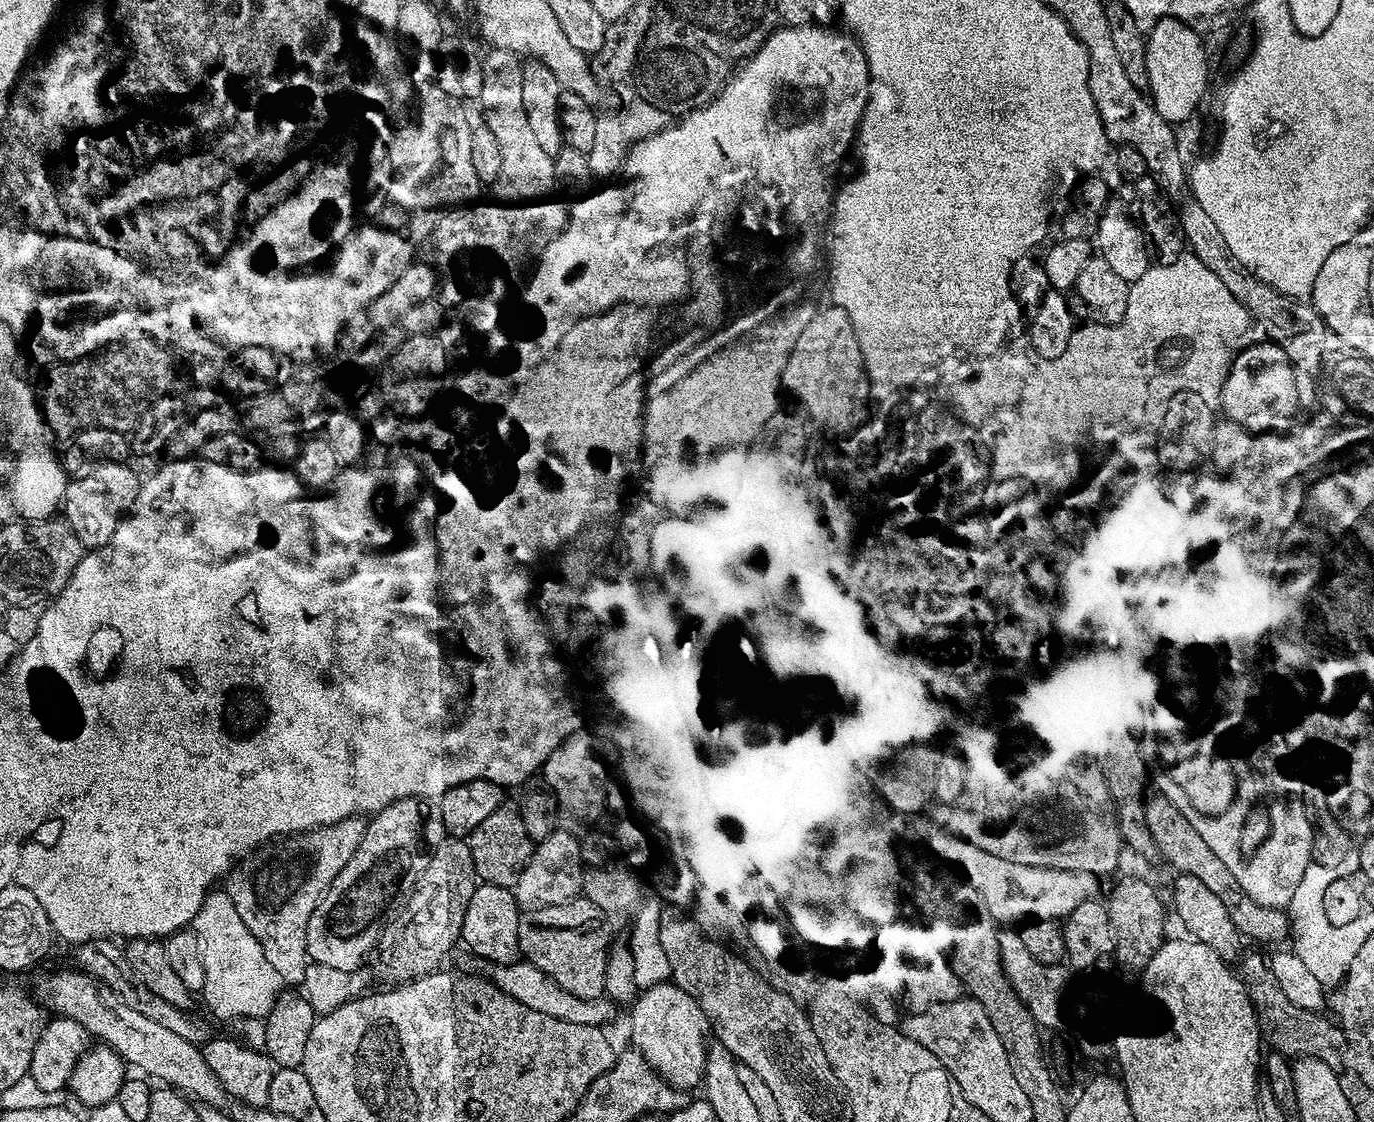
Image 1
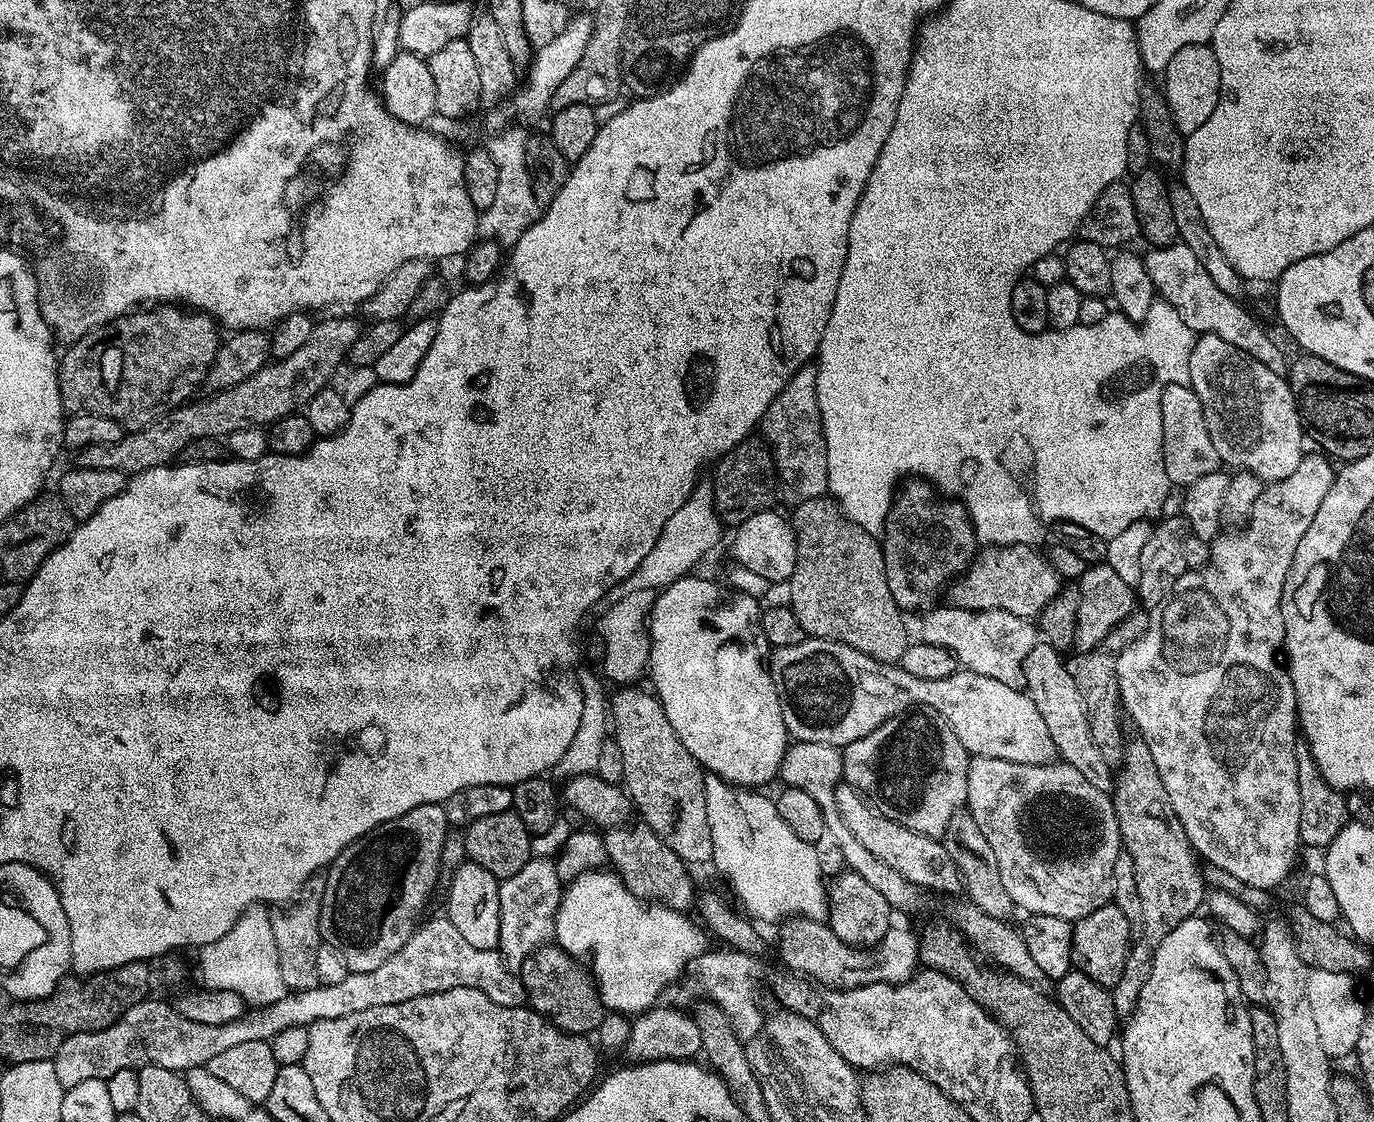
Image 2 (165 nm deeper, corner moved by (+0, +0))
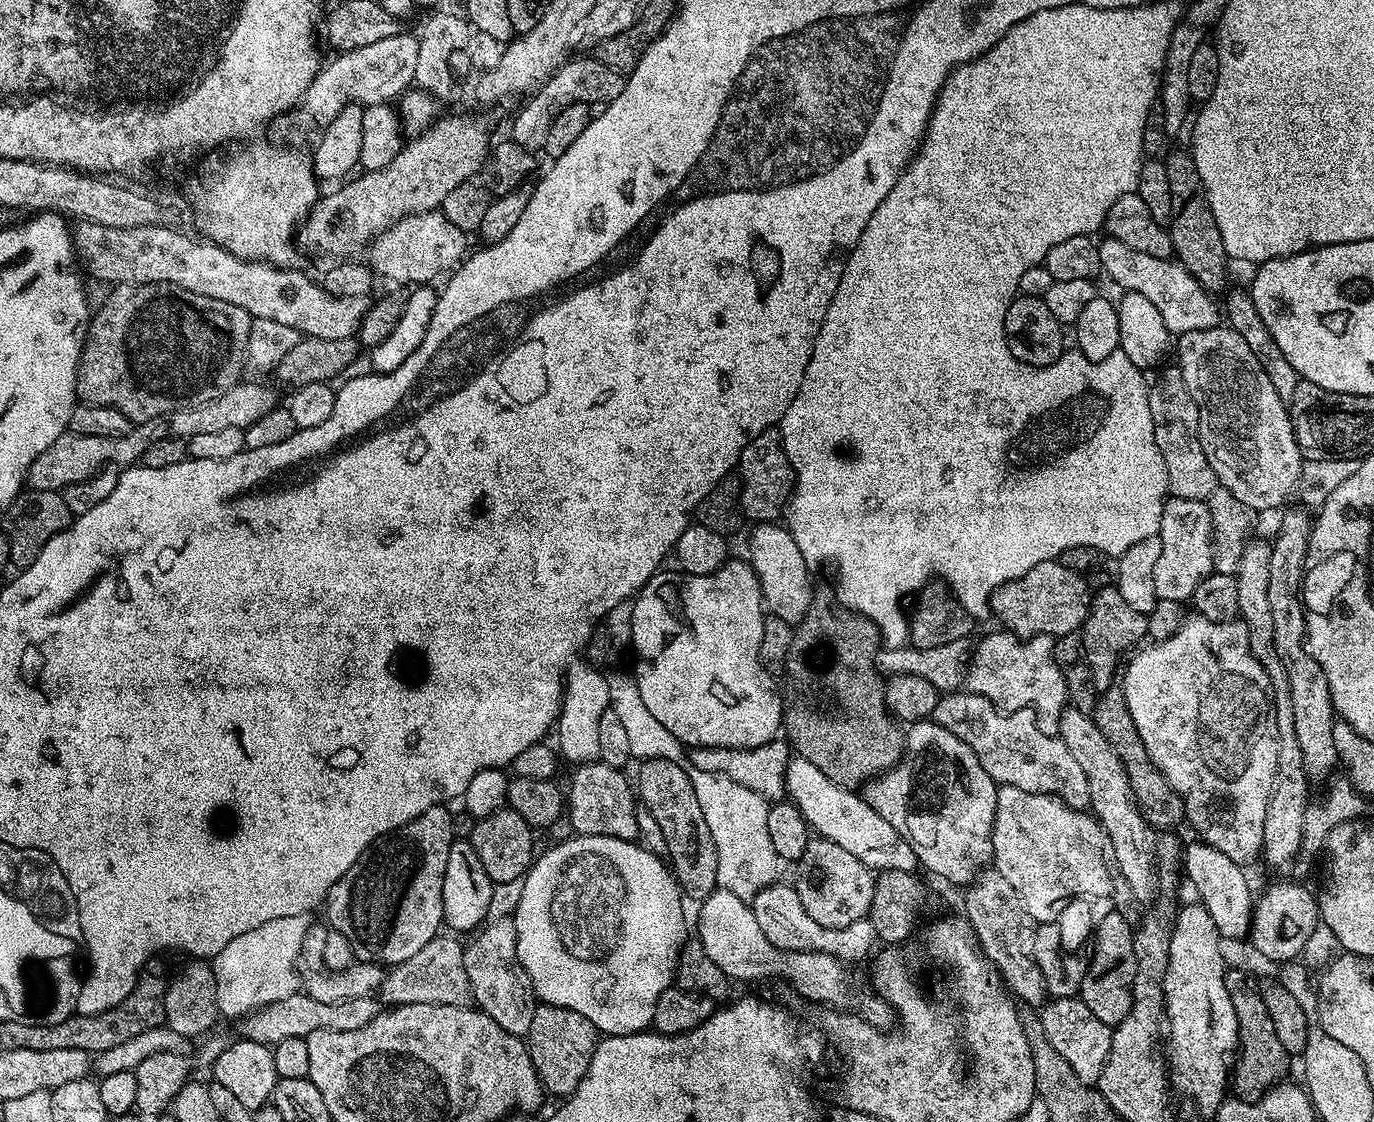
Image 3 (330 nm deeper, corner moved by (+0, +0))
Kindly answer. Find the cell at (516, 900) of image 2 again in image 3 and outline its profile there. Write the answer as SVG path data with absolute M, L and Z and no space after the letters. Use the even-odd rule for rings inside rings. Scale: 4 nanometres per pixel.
M496 918L491 923L481 927L471 937L473 940L467 941L464 950L464 965L472 998L475 1007L494 1018L494 1022L498 1022L502 1030L524 1038L530 1030L530 1022L534 1018L538 1001L526 970L518 962L516 921L512 918Z

